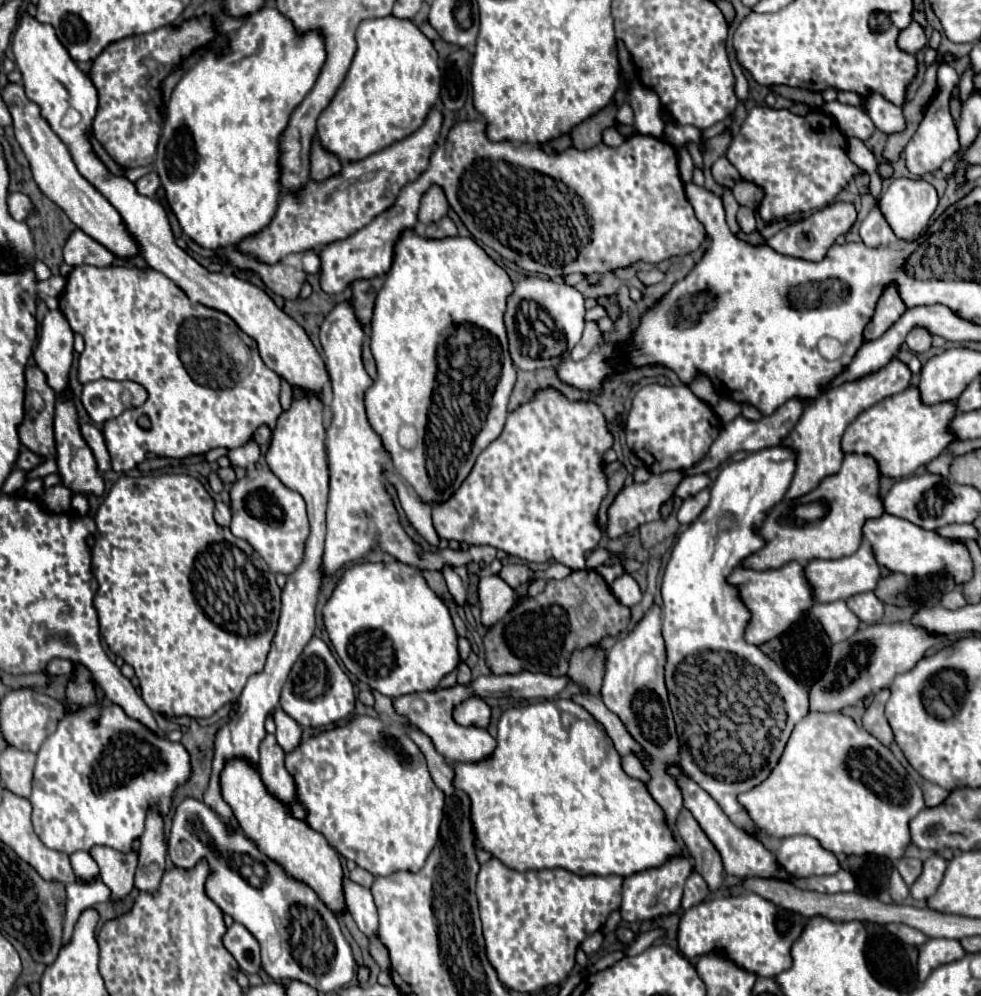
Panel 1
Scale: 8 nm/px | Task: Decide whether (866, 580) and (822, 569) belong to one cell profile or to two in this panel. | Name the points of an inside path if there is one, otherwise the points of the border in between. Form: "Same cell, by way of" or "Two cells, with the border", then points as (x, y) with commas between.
Same cell, by way of (862, 568)

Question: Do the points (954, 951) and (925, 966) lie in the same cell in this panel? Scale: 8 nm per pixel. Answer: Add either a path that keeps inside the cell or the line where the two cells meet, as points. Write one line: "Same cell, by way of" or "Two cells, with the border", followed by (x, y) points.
Same cell, by way of (929, 950)

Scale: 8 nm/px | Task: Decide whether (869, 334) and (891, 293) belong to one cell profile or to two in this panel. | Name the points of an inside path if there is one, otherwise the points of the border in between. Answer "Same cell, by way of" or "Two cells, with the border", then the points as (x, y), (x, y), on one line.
Same cell, by way of (870, 333)

